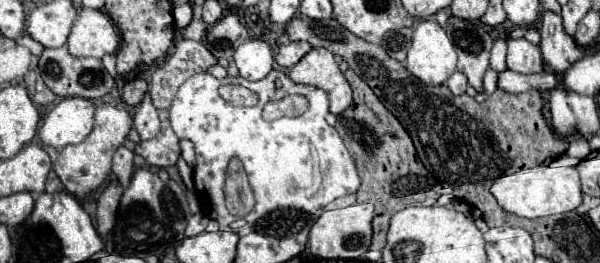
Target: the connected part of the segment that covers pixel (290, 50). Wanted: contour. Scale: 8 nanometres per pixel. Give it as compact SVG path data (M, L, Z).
M288 42L282 44L274 56L274 60L278 62L278 66L282 68L292 68L306 52L310 52L310 44L308 42Z

